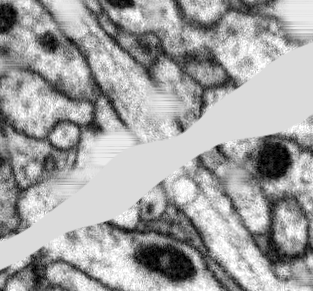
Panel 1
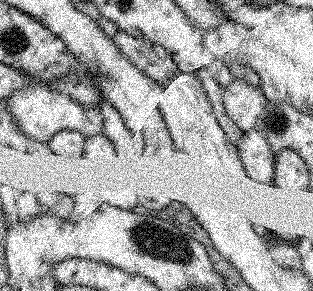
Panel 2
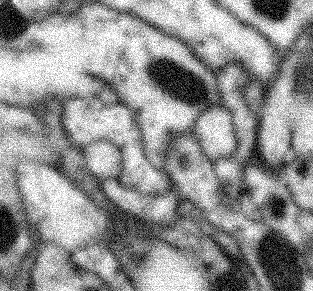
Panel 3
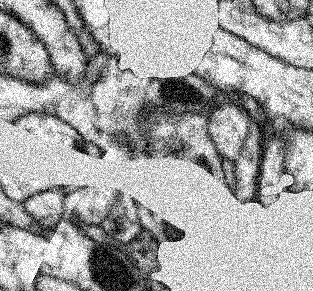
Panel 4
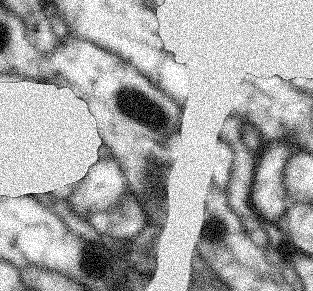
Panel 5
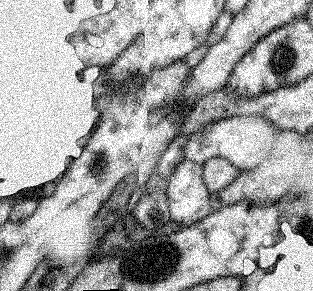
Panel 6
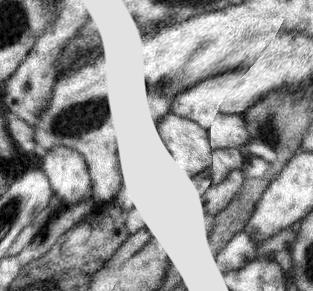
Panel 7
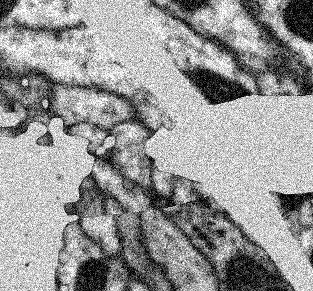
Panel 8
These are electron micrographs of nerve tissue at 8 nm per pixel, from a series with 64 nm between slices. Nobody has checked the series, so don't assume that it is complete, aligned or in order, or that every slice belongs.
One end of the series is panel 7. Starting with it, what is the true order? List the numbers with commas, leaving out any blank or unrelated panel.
7, 8, 3, 5, 4, 6, 2, 1

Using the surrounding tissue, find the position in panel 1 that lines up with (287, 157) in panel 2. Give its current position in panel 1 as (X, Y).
(288, 198)

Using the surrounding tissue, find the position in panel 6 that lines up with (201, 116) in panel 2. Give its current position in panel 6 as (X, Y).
(118, 133)

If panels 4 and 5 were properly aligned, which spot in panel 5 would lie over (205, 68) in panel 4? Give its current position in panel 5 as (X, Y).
(160, 79)

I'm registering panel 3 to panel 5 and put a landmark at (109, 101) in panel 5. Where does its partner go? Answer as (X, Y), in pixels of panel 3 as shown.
(138, 71)

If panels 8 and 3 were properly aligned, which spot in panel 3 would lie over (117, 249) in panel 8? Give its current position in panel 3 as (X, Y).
(118, 271)

